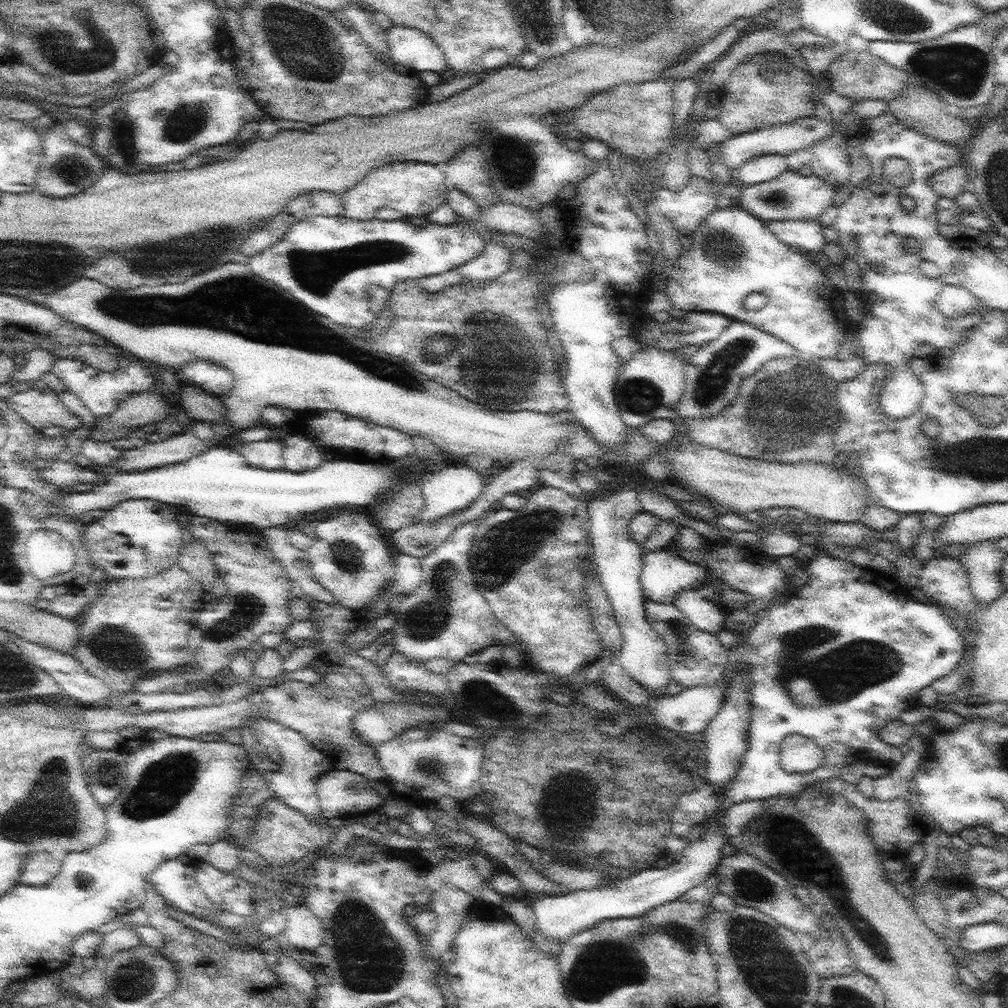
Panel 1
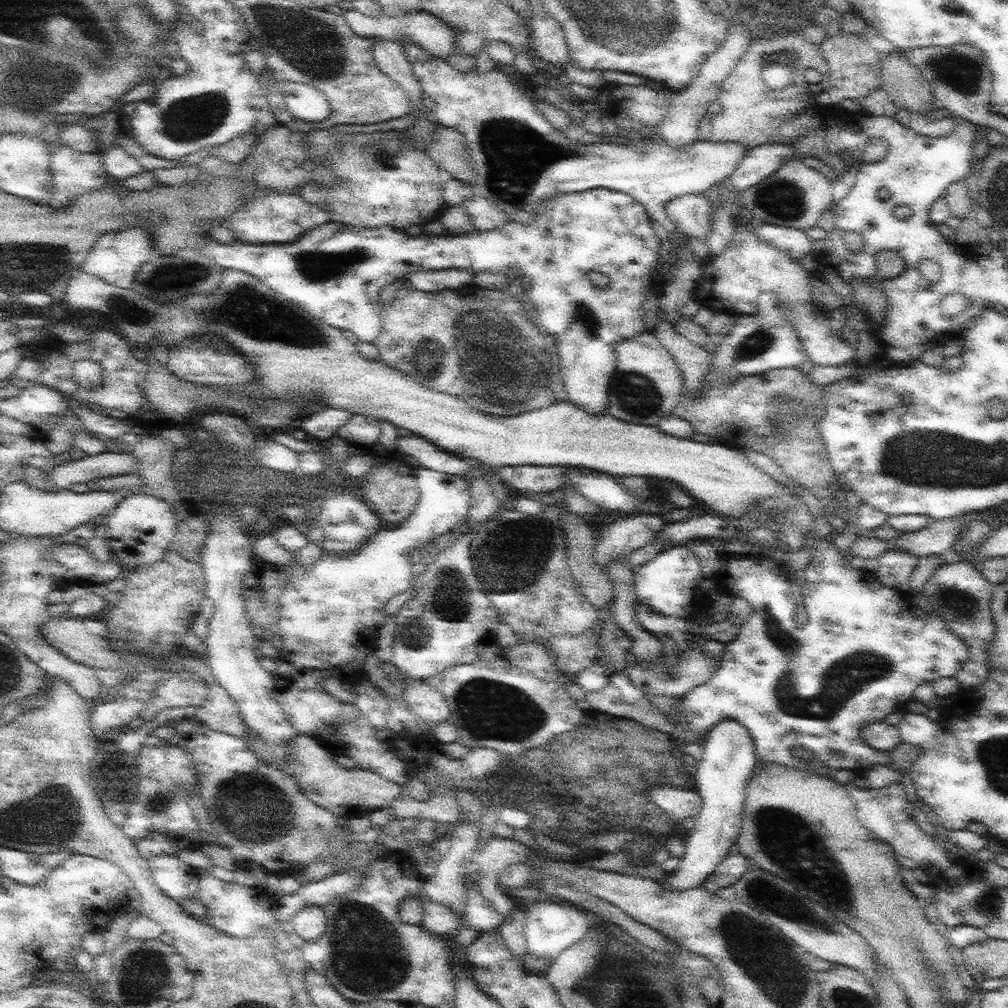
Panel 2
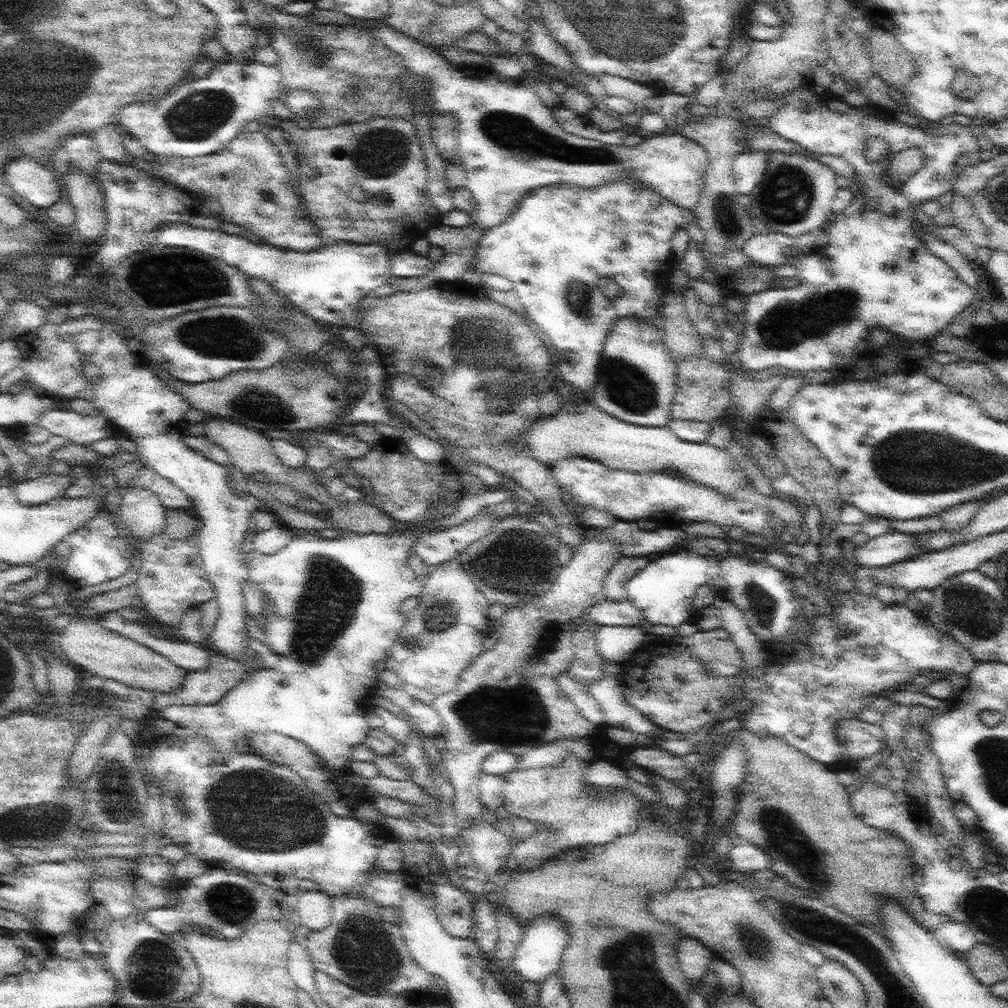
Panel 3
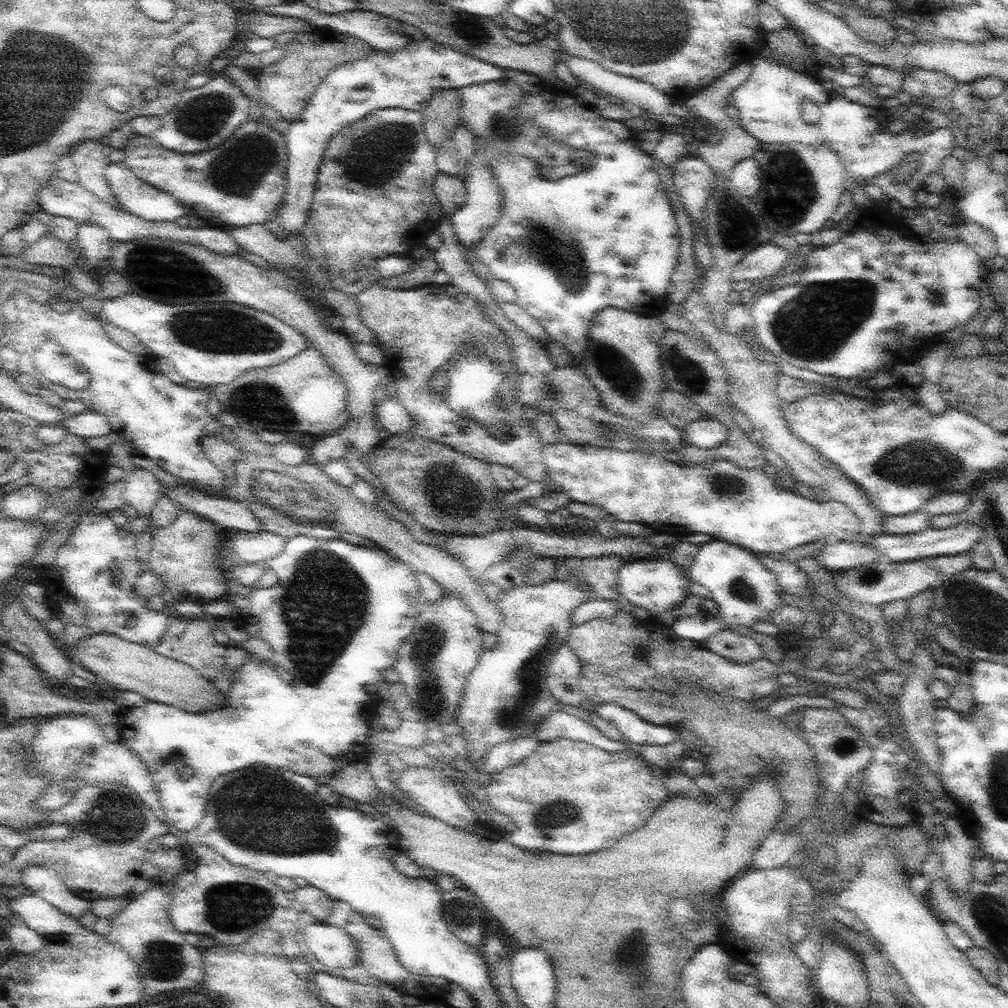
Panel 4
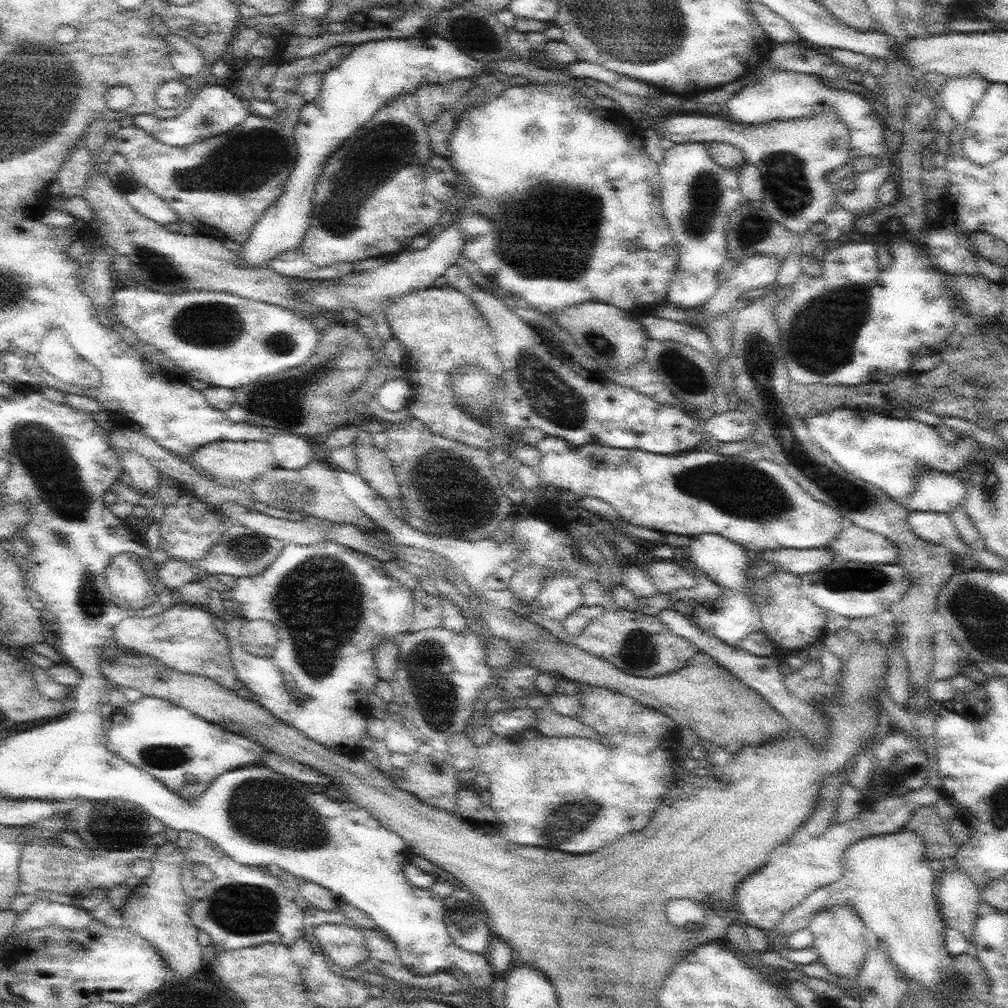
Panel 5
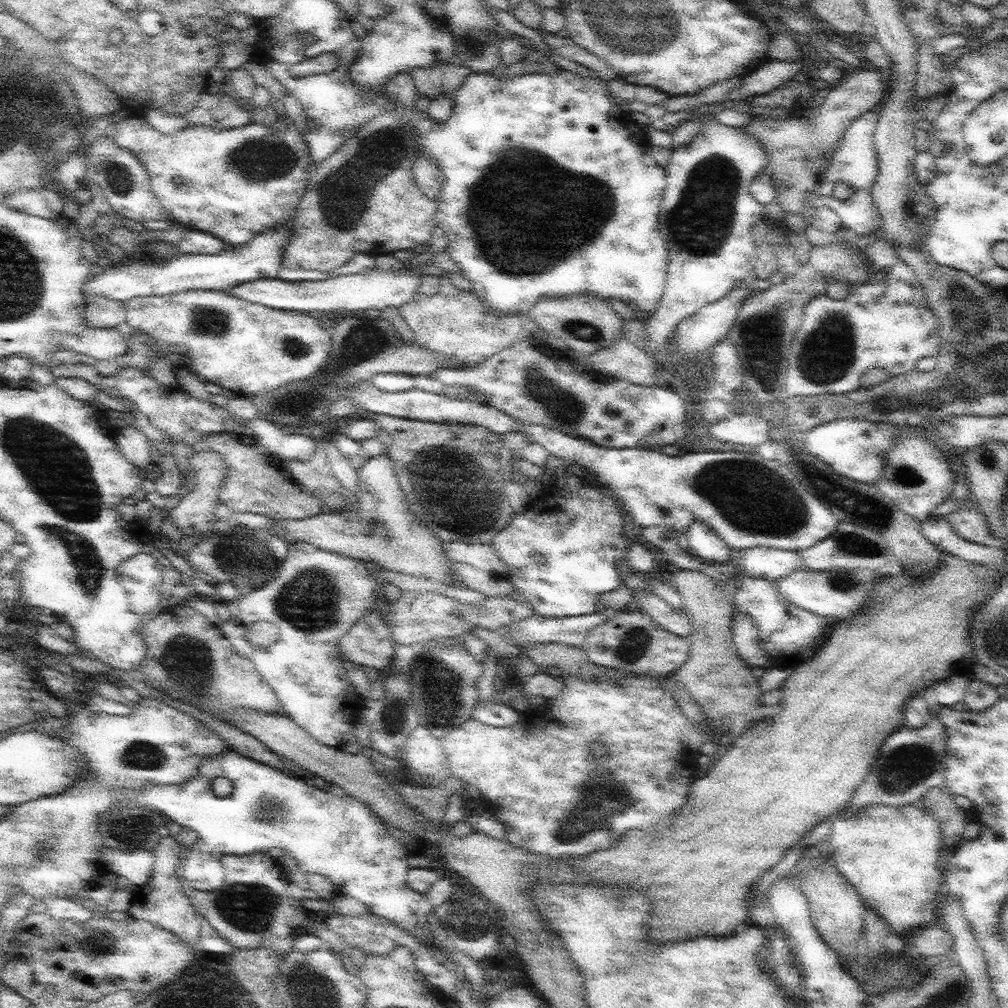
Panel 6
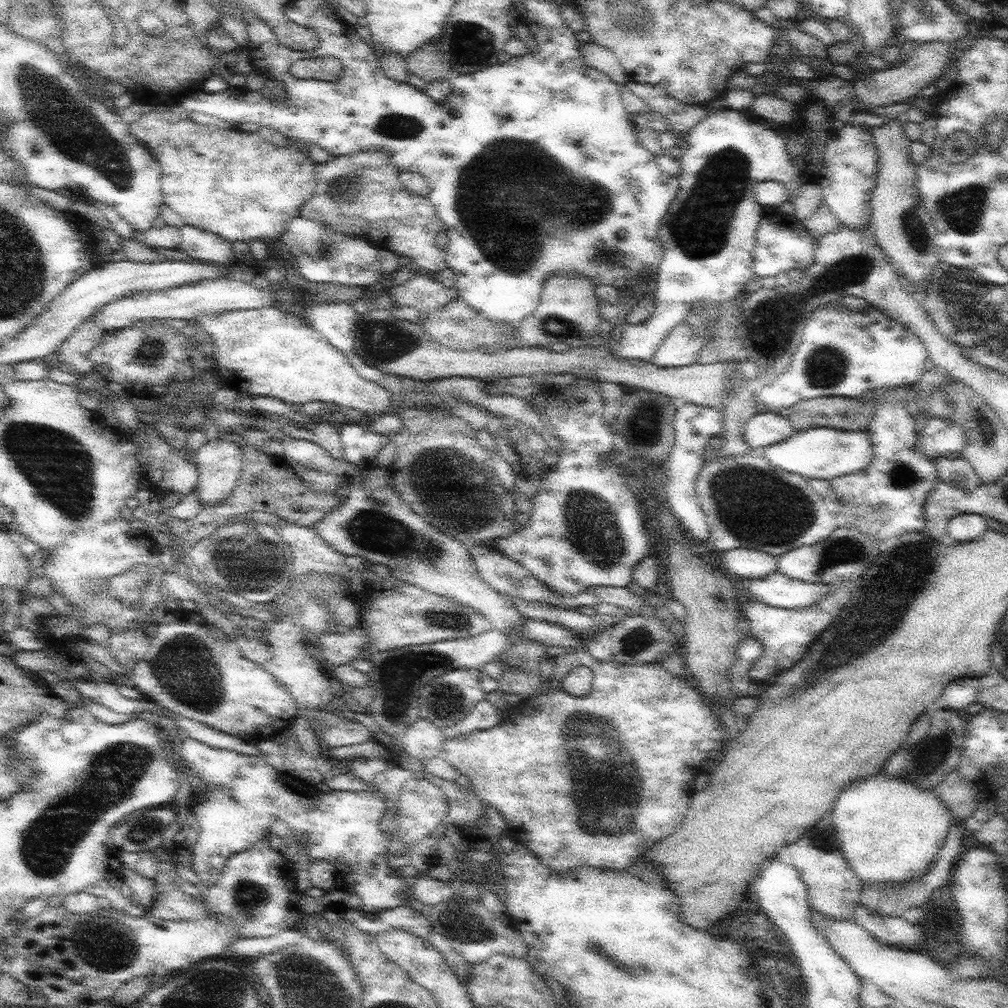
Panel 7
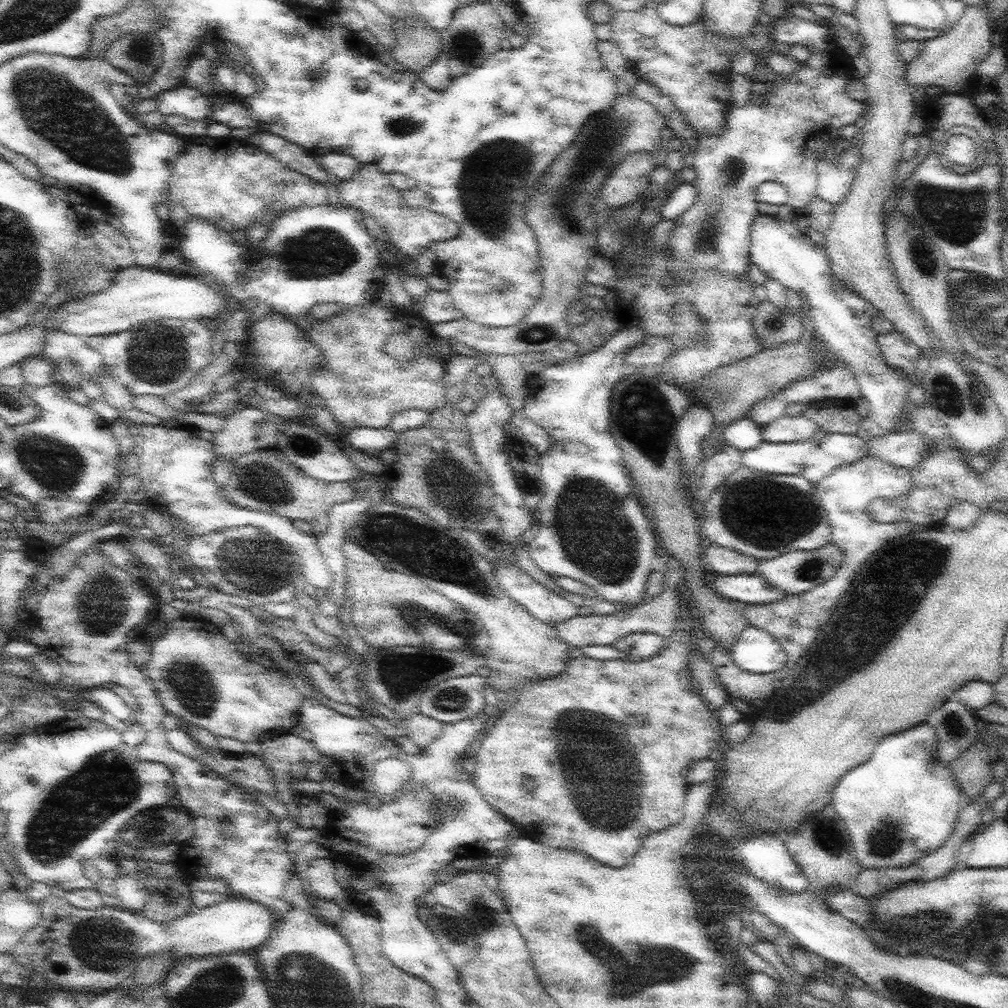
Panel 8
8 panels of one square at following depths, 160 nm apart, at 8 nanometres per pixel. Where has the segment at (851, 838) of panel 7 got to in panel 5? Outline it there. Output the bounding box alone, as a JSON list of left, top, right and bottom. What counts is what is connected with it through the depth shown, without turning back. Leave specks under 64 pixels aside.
[774,830,954,993]

